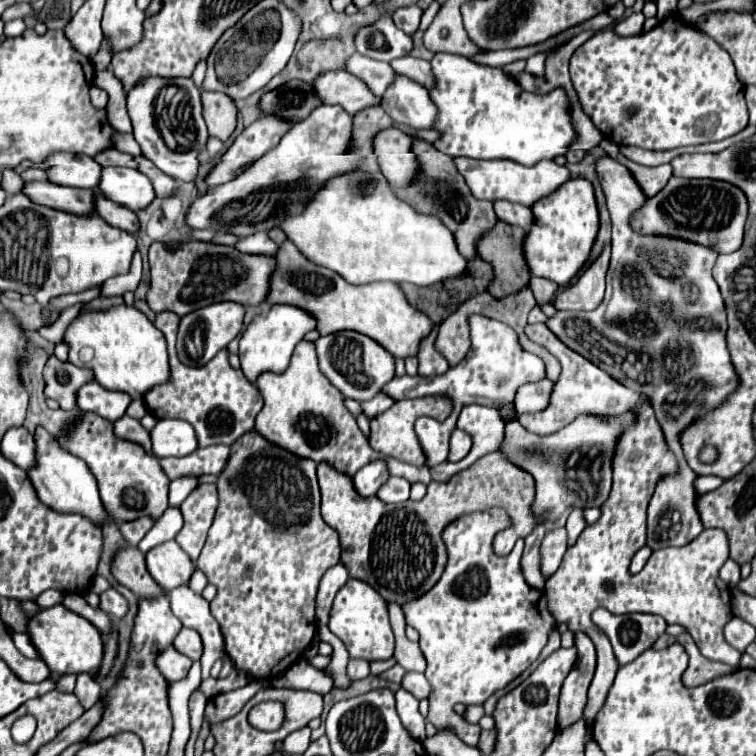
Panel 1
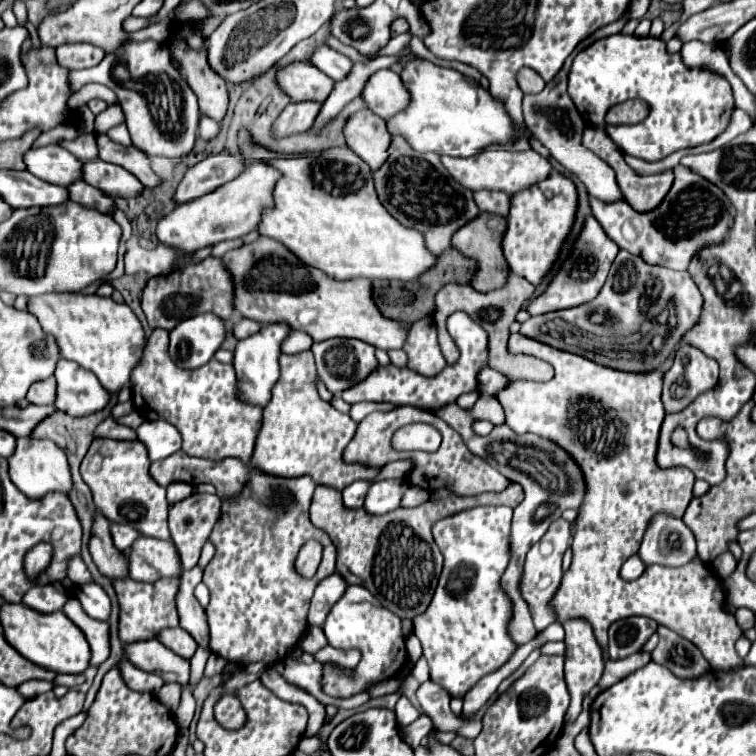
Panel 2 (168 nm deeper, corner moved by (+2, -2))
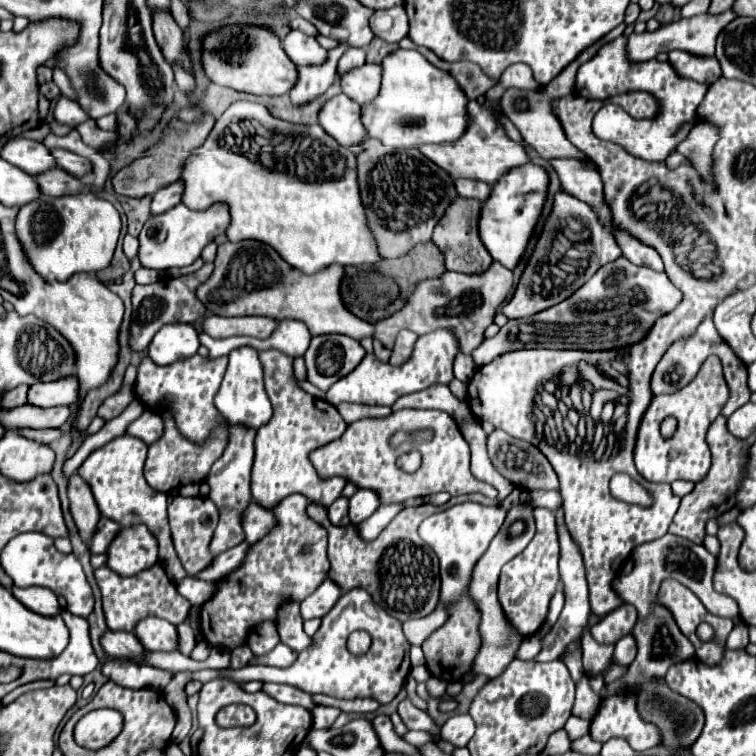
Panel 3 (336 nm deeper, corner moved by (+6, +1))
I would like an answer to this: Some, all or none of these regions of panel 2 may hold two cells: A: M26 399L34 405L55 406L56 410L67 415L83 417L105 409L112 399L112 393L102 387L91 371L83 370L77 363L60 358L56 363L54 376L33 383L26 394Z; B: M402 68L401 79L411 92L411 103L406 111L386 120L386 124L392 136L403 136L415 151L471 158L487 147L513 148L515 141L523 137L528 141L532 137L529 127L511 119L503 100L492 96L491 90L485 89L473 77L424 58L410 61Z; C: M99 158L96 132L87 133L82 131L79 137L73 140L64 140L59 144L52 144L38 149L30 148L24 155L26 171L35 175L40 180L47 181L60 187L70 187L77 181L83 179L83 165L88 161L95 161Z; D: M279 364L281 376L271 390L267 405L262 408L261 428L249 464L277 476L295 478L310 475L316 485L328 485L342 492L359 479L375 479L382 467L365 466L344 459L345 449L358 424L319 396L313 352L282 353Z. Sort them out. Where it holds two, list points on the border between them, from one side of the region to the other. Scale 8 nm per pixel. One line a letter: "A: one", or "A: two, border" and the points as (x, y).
A: two, border (54, 375), (56, 387), (54, 405)
B: one
C: two, border (59, 144), (72, 153), (84, 163)
D: one

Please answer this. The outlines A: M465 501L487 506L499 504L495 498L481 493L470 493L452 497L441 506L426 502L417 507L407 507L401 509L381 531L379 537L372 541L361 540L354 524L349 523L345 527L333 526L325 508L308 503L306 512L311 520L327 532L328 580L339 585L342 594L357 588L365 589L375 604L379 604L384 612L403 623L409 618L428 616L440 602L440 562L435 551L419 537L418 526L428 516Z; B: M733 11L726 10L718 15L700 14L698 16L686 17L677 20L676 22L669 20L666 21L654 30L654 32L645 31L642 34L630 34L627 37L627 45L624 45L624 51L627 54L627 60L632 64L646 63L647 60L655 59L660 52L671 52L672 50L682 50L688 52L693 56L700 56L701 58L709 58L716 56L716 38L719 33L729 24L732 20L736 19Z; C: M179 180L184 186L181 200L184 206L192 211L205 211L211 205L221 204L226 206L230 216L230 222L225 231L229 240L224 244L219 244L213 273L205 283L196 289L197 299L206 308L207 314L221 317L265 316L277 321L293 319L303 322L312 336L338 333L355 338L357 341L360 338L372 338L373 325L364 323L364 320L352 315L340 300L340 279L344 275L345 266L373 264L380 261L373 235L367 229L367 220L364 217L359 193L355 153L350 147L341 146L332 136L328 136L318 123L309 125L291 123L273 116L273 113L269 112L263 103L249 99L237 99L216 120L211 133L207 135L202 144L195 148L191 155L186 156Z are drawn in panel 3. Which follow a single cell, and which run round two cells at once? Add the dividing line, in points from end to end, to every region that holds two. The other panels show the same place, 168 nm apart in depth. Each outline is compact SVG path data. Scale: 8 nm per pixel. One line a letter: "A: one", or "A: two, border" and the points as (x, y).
A: one
B: one
C: two, border (228, 241), (256, 239), (267, 243), (292, 267), (307, 274), (331, 263), (343, 267)

